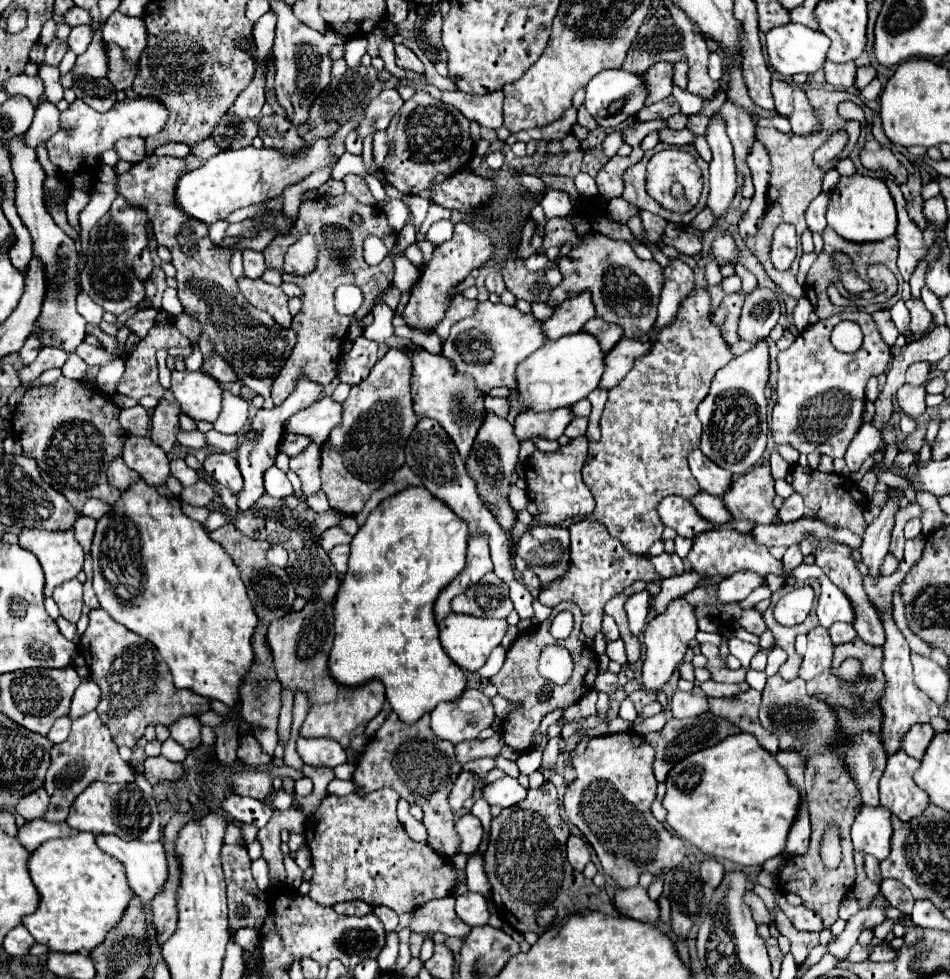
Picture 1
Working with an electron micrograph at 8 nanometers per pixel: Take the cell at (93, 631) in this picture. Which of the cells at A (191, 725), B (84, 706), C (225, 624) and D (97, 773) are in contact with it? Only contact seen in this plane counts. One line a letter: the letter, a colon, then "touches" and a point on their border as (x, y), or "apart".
A: touches (182, 716)
B: touches (100, 692)
C: touches (157, 651)
D: touches (107, 728)

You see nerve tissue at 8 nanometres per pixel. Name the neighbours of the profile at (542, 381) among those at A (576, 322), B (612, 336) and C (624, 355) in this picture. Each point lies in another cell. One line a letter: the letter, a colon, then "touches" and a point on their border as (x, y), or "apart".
A: touches (564, 335)
B: touches (595, 339)
C: touches (603, 370)

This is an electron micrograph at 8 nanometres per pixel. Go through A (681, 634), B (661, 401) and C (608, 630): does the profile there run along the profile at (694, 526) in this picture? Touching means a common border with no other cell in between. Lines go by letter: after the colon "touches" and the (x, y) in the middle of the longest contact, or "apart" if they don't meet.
A: apart
B: touches (661, 500)
C: apart

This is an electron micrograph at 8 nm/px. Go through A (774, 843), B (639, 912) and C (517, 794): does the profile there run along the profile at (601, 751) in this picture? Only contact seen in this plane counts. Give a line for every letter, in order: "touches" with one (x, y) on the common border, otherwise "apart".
A: touches (675, 833)
B: touches (628, 888)
C: apart

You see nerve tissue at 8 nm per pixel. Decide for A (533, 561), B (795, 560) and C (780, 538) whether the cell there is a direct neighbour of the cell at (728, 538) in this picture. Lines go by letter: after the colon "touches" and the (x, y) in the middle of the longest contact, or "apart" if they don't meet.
A: apart
B: touches (782, 566)
C: touches (757, 543)

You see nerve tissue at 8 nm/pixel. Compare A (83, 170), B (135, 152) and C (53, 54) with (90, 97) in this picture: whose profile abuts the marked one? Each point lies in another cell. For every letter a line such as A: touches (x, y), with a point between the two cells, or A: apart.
A: touches (96, 109)
B: apart
C: apart

